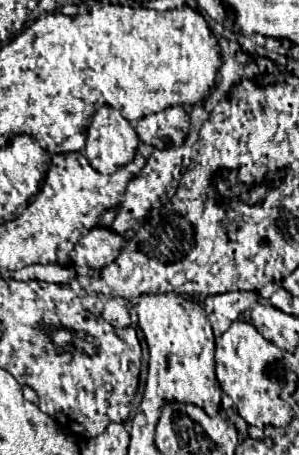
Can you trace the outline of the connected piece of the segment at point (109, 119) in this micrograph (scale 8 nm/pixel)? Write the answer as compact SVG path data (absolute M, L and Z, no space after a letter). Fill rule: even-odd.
M103 105L93 115L83 153L97 173L111 175L133 161L133 147L137 149L137 145L139 141L131 123L127 123L113 107Z

